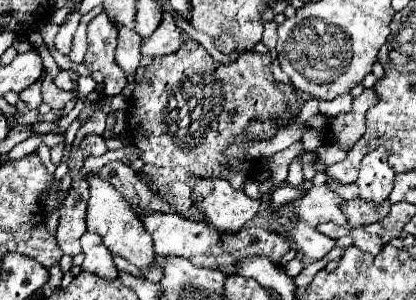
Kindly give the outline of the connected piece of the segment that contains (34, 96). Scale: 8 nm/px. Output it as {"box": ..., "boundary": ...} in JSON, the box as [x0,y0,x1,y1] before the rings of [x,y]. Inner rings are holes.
{"box":[24,73,44,109],"boundary":[[[44,73],[39,81],[36,81],[31,89],[24,91],[24,97],[27,102],[24,102],[29,109],[36,109],[42,103],[41,97],[41,81],[43,80]],[[31,101],[31,102],[28,102]]]}

